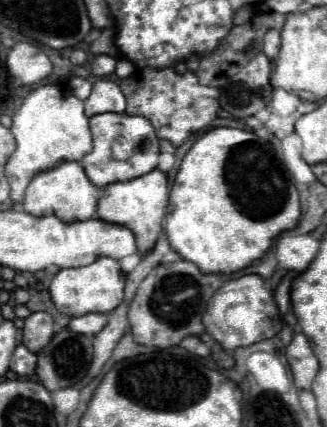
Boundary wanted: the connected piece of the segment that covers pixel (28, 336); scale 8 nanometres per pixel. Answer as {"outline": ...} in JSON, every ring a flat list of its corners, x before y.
{"outline":[[31,313,25,319,25,327,23,327,23,345,33,351,39,353,53,337,55,329,53,329,53,317,49,313]]}

